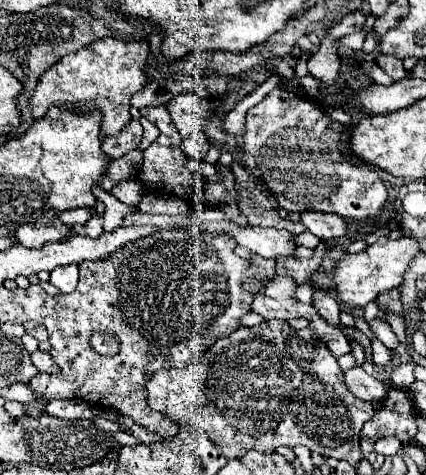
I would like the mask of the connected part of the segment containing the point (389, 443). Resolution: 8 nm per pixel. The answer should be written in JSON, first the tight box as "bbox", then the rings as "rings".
{"bbox":[375,437,403,457],"rings":[[[381,437],[377,443],[375,443],[375,451],[383,457],[393,457],[399,453],[399,449],[403,447],[403,443],[399,439],[393,439],[393,437]]]}

